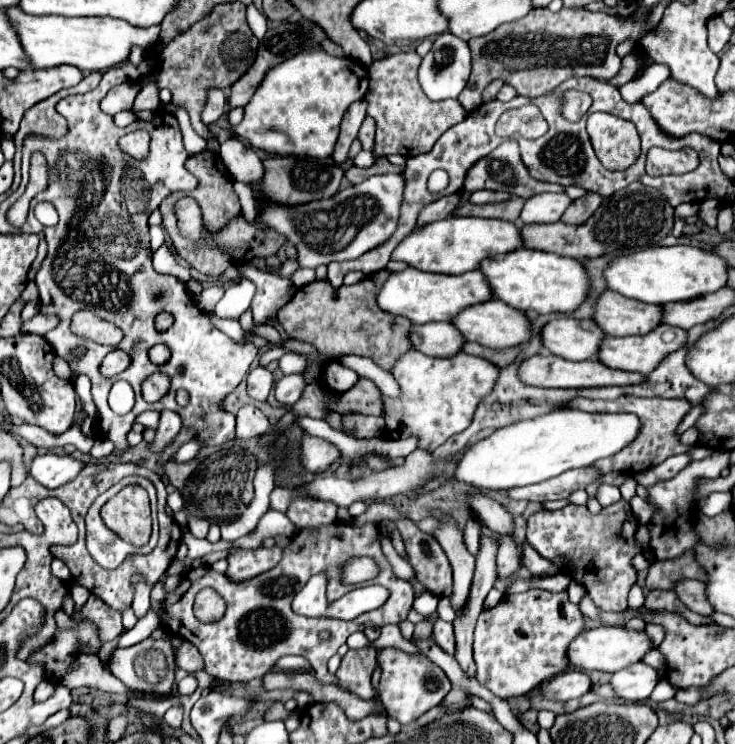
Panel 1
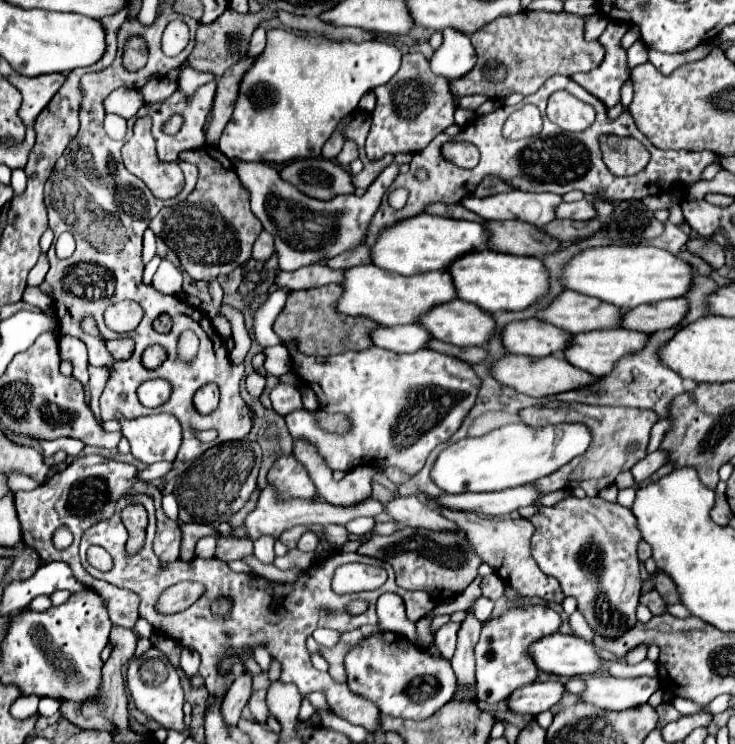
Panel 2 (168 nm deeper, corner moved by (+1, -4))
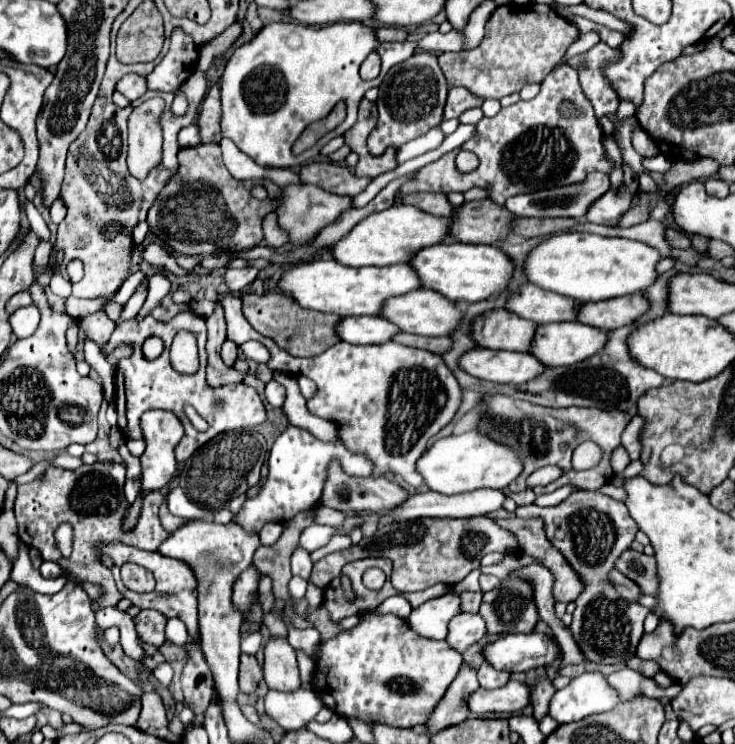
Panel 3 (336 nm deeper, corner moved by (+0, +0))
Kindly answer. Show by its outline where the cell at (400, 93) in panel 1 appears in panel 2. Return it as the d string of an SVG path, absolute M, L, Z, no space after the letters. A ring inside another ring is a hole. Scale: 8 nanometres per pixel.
M404 54L400 70L390 82L374 88L378 98L372 112L372 128L366 140L366 154L370 160L378 160L386 154L400 152L420 152L426 148L440 132L454 126L454 96L448 82L442 76L432 74L428 60L422 54Z

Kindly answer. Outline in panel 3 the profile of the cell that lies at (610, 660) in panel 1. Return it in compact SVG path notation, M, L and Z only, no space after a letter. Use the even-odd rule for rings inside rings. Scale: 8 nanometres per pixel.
M539 632L507 634L483 646L485 662L505 672L525 672L531 668L541 668L553 662L557 654L557 642Z

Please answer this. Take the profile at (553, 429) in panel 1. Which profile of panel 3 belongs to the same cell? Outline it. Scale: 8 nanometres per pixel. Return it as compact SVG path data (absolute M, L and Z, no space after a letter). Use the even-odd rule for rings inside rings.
M467 432L461 436L439 438L417 460L417 472L423 476L427 488L447 496L477 488L505 488L521 474L521 470L523 462L511 448L495 444L481 432Z

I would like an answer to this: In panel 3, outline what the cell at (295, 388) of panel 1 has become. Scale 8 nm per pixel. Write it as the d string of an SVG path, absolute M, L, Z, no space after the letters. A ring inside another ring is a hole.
M271 380L271 382L265 386L265 398L267 398L267 402L269 402L271 406L281 408L283 402L285 402L285 388L283 388L279 382Z

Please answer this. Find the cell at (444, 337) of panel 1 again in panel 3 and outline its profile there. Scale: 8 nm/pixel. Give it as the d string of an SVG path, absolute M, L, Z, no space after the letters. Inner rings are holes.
M347 316L335 324L339 340L349 344L385 344L399 328L379 316Z

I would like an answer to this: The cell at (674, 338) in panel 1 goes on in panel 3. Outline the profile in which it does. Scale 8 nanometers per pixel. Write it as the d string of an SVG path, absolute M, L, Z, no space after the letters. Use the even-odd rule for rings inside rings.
M555 322L537 326L529 354L545 366L571 366L597 354L607 334L581 322Z

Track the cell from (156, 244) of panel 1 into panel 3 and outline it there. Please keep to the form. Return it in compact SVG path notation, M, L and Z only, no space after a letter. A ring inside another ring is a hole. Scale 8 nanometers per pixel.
M141 282L141 286L135 290L135 294L129 298L129 302L123 306L123 312L121 312L121 318L119 318L119 320L125 322L125 320L133 318L133 316L141 310L145 298L147 298L147 284Z

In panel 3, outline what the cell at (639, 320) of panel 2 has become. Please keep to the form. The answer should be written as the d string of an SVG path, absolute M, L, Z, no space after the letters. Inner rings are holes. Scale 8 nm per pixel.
M641 294L619 296L615 300L583 302L577 308L577 322L607 332L635 322L641 314L647 312L647 308L649 302Z

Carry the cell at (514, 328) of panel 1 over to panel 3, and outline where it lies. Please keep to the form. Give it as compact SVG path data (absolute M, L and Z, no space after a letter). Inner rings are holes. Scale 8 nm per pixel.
M417 288L417 290L403 294L403 296L393 296L383 306L385 308L383 308L383 312L379 312L379 316L393 322L401 332L409 332L409 334L449 336L451 330L455 330L461 320L461 312L455 306L455 302L445 300L443 296L439 296L439 292L431 292L427 288Z

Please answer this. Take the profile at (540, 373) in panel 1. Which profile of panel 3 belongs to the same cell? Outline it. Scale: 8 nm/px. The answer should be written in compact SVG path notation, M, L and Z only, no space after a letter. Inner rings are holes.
M473 348L459 358L459 368L467 374L497 382L497 384L521 384L537 378L545 366L529 352L507 352L507 350L483 350Z

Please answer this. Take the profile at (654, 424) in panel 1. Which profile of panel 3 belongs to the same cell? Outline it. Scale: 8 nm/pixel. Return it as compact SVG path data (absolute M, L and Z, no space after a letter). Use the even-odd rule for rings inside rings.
M493 394L493 396L485 398L483 404L485 404L485 414L483 414L477 430L483 432L485 436L491 436L491 440L495 440L499 444L507 444L509 448L515 448L515 452L519 452L519 458L523 460L523 472L517 476L517 480L513 480L509 484L511 492L527 490L529 474L541 466L547 466L547 464L559 466L563 470L563 476L549 486L535 488L533 490L535 494L547 494L547 492L553 492L565 484L573 484L573 486L579 486L585 490L597 490L611 480L609 456L611 456L613 448L621 446L619 438L631 420L629 414L615 412L615 410L601 410L601 408L555 410L555 408L543 408L543 406L531 404L525 400L517 400L511 396L503 396L503 394ZM563 412L565 412L565 416L563 416ZM585 440L595 442L603 450L603 456L595 468L577 472L571 466L571 454Z

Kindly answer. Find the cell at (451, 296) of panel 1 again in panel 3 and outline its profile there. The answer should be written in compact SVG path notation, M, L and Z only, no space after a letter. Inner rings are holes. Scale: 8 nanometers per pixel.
M311 260L291 264L279 278L277 288L289 294L299 306L337 316L377 316L383 302L391 296L401 296L419 288L419 278L409 264L391 266L363 266L349 268L335 260Z

